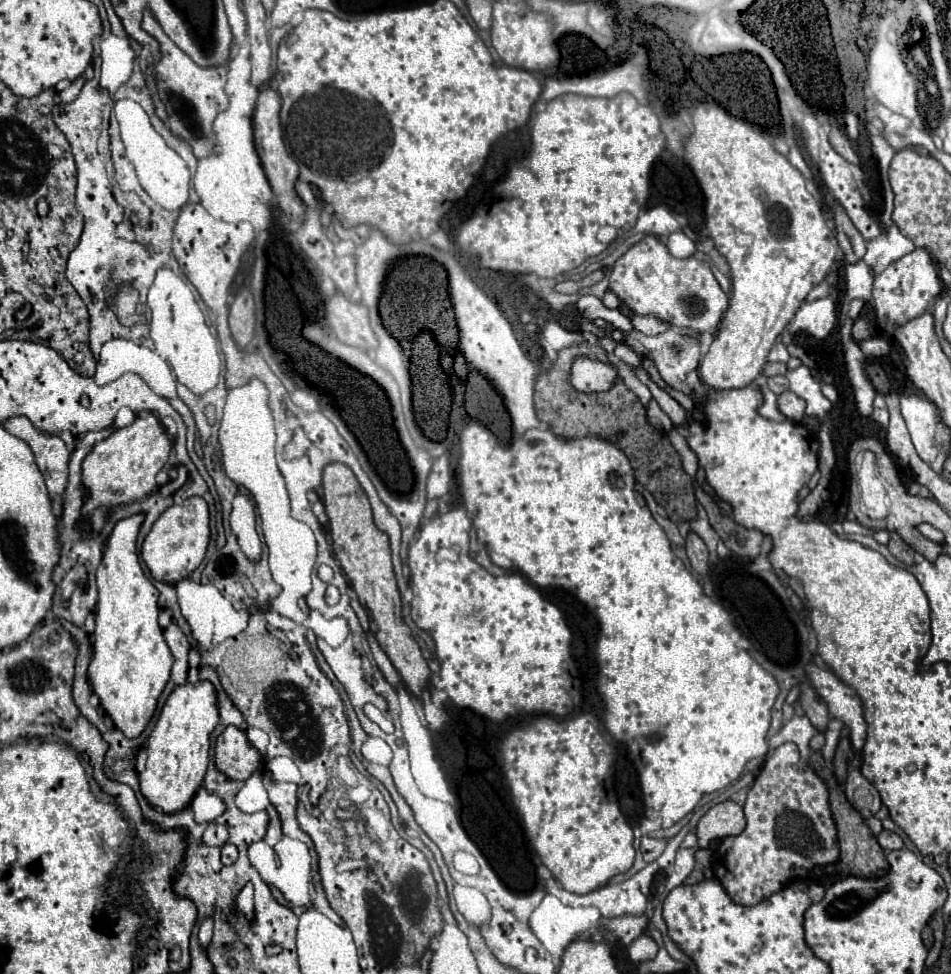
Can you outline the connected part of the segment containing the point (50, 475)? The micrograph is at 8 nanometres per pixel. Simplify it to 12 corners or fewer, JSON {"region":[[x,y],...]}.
{"region":[[22,415],[6,419],[36,457],[52,499],[68,481],[70,451],[58,435],[38,431]]}

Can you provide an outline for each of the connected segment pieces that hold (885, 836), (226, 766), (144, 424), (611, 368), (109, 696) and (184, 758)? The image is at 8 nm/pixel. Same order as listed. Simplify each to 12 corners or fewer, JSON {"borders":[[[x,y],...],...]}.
{"borders":[[[886,831],[878,835],[886,851],[902,849],[902,837]],[[226,727],[214,745],[216,769],[246,781],[262,755],[246,733]],[[152,413],[94,445],[86,507],[150,495],[172,443]],[[576,357],[570,385],[580,393],[608,391],[614,363]],[[122,519],[96,573],[92,693],[128,739],[172,667]],[[172,691],[150,733],[140,791],[166,815],[206,775],[216,693]]]}

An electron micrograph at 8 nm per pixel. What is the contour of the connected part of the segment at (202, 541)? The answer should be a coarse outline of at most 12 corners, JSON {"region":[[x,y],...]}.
{"region":[[202,497],[168,507],[142,543],[156,581],[174,585],[210,539]]}

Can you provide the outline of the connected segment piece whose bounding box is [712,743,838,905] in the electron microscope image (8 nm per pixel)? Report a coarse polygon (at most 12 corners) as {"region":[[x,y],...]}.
{"region":[[794,743],[764,759],[746,829],[712,859],[740,905],[838,859],[824,781]]}

